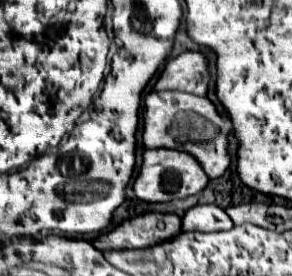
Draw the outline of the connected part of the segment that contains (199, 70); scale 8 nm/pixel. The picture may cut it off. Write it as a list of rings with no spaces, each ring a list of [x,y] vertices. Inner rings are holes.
[[[183,52],[169,60],[153,90],[181,90],[207,96],[211,84],[209,58],[203,52]]]

